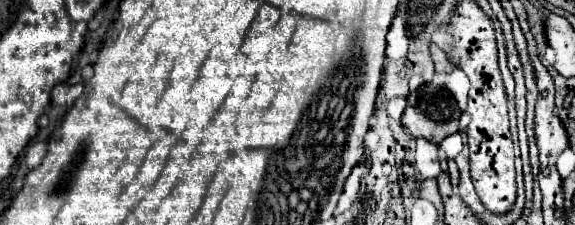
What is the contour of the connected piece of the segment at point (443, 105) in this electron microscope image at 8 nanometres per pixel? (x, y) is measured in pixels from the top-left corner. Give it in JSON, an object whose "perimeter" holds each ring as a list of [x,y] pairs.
{"perimeter":[[[423,84],[407,96],[403,126],[407,126],[415,138],[441,144],[443,138],[459,130],[459,116],[461,110],[451,92],[433,84]]]}

